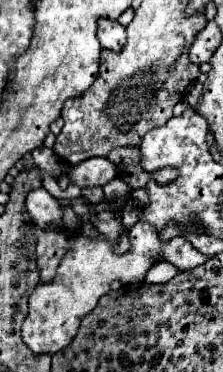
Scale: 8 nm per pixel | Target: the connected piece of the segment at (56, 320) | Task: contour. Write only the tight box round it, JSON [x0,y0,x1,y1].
[22,224,206,354]

